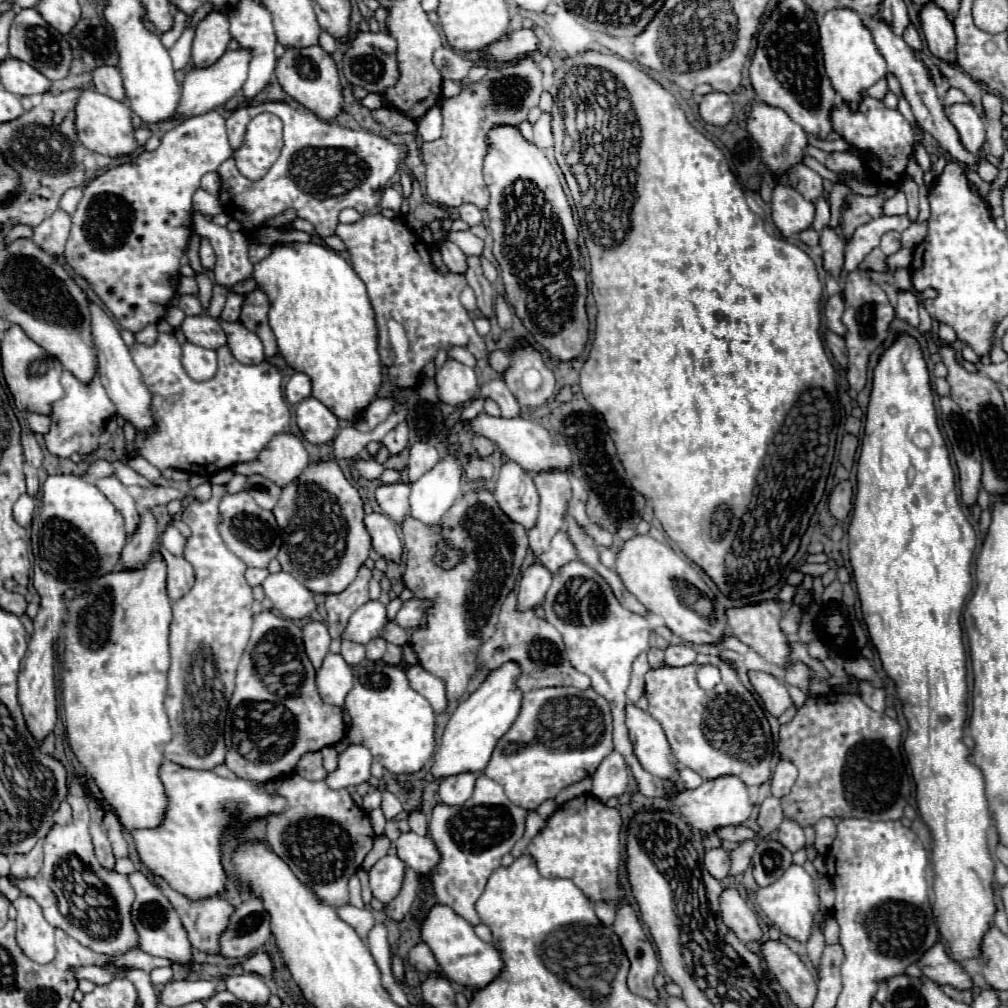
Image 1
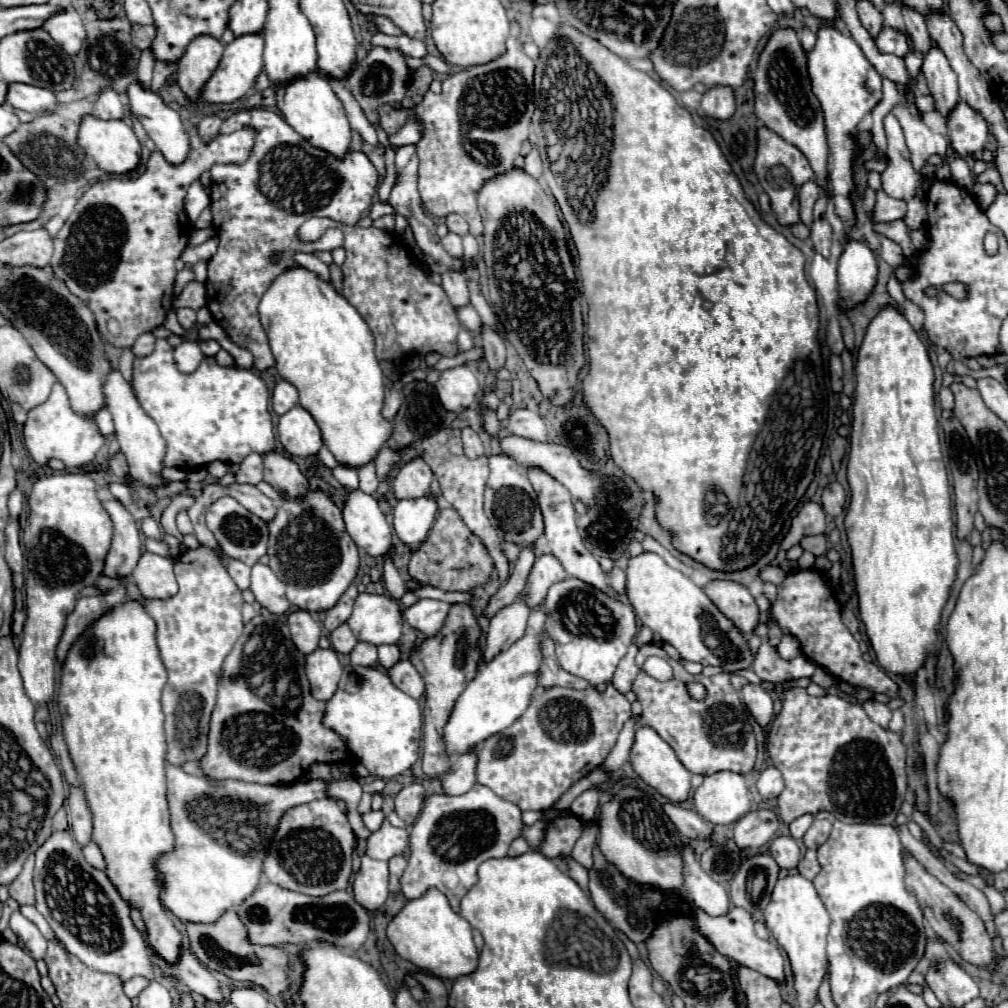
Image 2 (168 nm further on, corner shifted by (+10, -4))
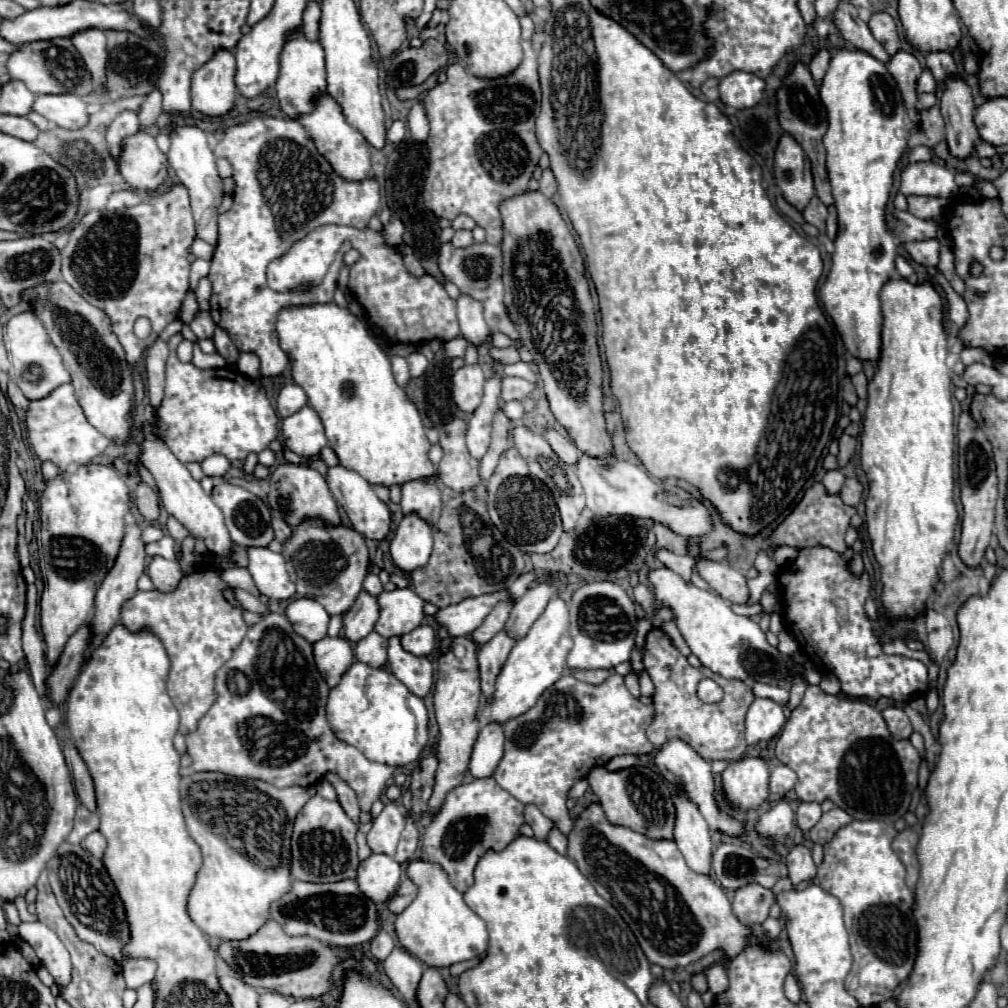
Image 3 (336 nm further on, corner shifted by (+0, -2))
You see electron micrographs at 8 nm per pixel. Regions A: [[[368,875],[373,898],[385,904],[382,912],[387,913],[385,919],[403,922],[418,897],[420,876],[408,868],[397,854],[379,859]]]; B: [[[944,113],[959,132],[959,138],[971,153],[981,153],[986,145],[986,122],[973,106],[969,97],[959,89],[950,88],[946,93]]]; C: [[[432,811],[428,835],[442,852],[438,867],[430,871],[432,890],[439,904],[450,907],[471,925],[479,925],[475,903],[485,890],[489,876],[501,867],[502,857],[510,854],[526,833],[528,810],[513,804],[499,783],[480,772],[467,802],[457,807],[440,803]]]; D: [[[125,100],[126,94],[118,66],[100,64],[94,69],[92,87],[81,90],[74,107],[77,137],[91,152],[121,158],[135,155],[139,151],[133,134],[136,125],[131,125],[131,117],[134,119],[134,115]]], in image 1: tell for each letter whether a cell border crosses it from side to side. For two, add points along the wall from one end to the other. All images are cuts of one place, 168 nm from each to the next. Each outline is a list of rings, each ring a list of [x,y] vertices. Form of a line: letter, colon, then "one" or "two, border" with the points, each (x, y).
A: two, border (408, 868), (405, 871), (400, 890), (385, 905)
B: two, border (972, 104), (956, 103), (944, 106)
C: one
D: two, border (92, 87), (99, 92), (124, 101)

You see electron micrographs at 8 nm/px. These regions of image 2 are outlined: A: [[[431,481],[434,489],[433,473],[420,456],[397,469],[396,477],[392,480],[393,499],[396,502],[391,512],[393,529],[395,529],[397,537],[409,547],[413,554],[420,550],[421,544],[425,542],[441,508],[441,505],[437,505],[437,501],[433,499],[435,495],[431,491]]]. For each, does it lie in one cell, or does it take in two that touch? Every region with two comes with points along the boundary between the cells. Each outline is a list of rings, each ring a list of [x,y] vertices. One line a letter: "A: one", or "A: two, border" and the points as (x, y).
A: two, border (432, 495), (401, 499), (396, 502)

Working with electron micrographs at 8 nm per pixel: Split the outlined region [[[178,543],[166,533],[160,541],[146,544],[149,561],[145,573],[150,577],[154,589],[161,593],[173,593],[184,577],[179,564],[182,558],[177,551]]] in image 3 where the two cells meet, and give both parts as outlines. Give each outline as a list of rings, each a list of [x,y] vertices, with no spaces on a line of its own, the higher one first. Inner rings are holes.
[[[166,533],[160,541],[155,541],[153,543],[146,544],[145,552],[148,558],[161,556],[163,558],[168,558],[168,560],[180,563],[181,555],[177,551],[177,542],[171,535]]]
[[[161,556],[152,557],[147,561],[146,572],[154,589],[161,593],[173,593],[184,577],[179,563]]]

